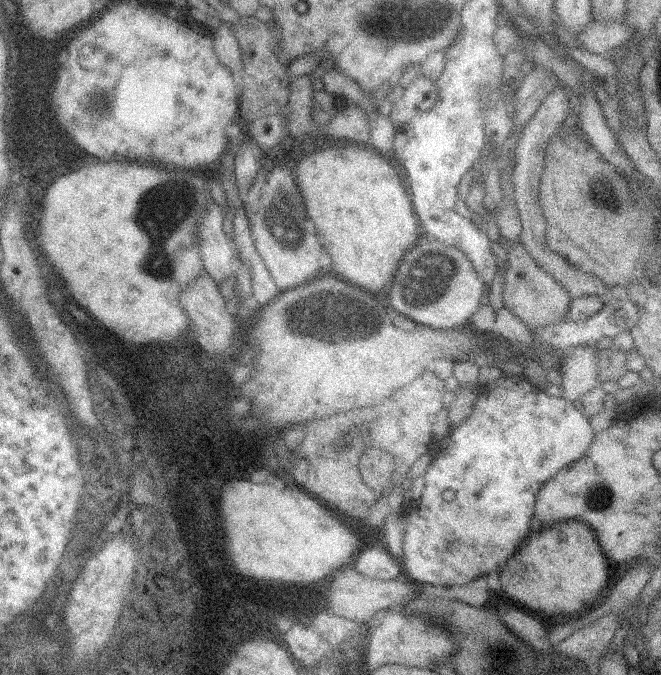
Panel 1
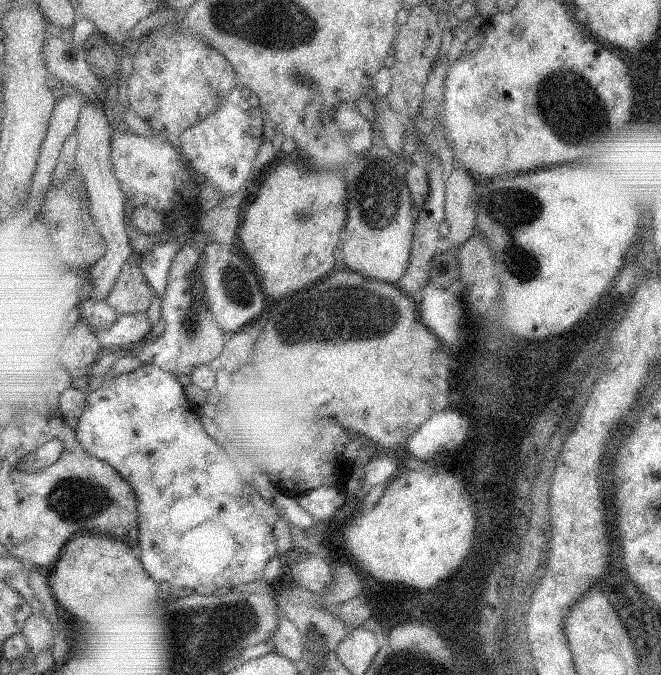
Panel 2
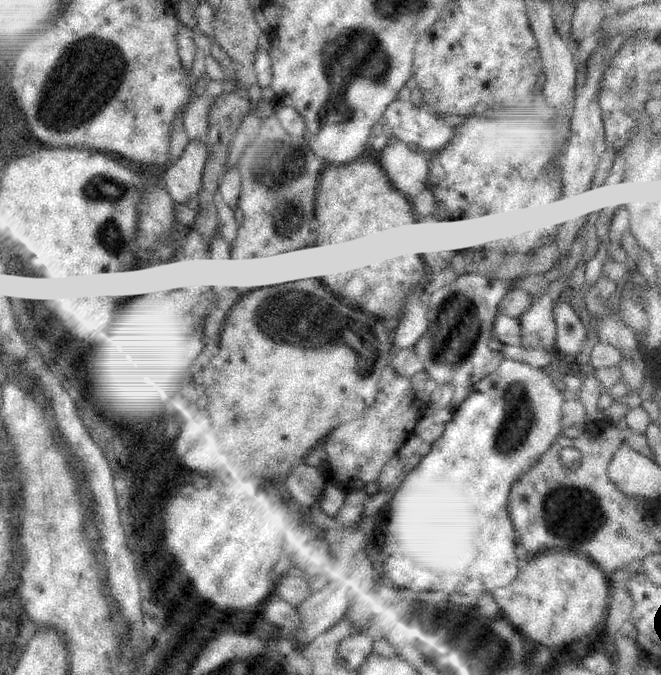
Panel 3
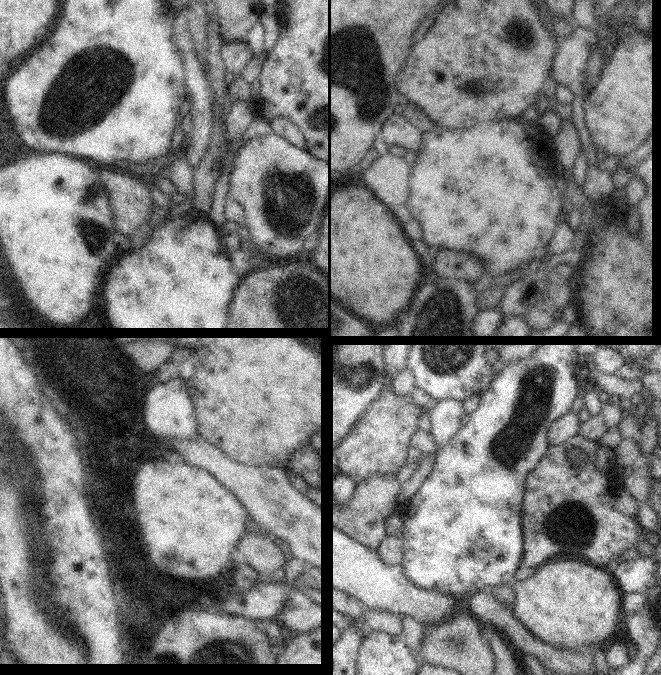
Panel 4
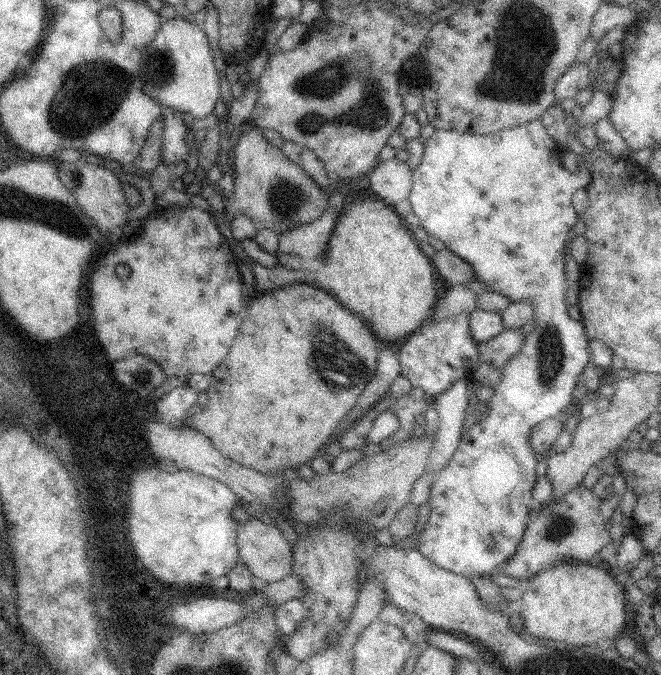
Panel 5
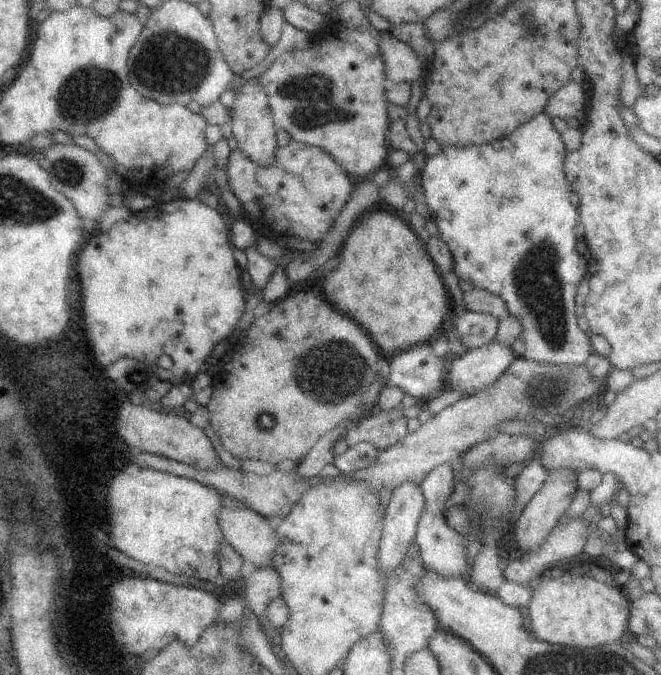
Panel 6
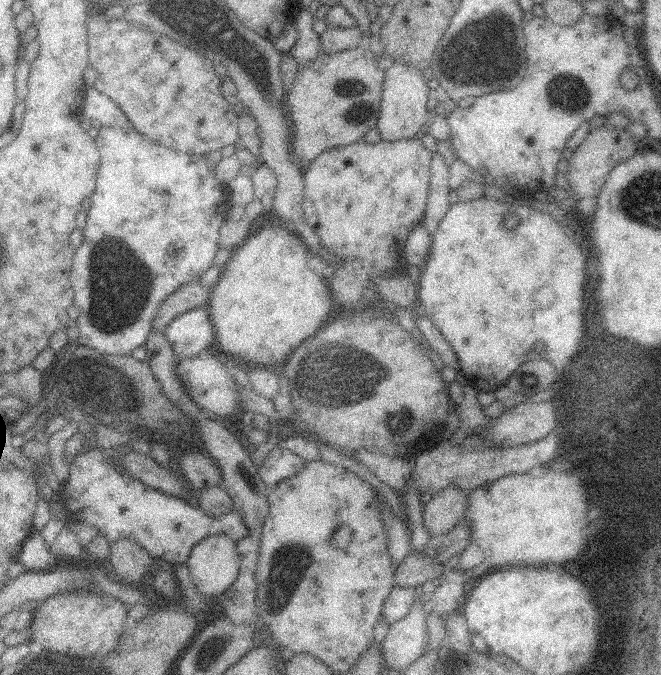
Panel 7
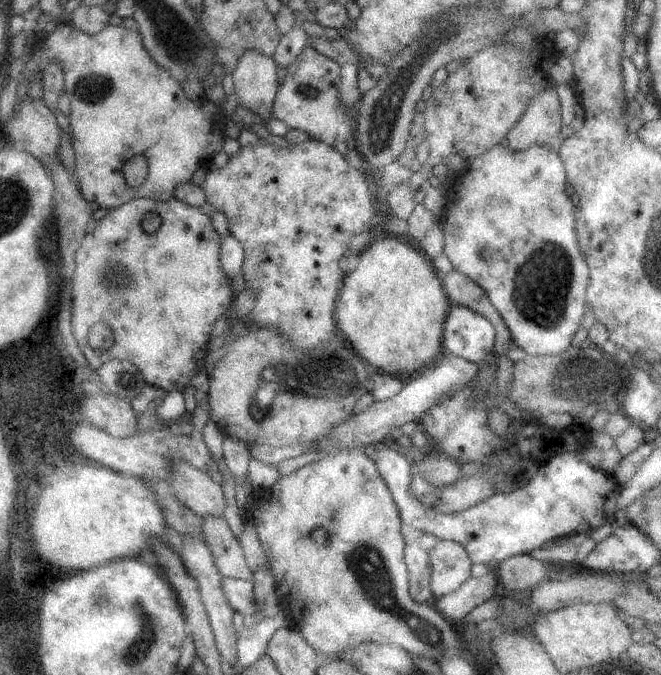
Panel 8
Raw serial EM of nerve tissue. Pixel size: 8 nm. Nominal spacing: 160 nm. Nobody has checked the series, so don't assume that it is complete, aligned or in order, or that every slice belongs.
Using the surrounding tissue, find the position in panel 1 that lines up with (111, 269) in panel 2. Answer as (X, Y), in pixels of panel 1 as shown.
(549, 269)

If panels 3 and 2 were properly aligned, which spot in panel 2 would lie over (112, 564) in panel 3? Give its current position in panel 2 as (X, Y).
(554, 554)

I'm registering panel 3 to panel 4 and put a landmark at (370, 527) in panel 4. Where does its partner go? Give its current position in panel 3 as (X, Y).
(364, 522)

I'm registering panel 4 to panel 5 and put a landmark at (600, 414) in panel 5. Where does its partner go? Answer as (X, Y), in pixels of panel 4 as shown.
(602, 421)

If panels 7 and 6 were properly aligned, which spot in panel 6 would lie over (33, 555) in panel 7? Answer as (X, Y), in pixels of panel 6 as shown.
(627, 555)

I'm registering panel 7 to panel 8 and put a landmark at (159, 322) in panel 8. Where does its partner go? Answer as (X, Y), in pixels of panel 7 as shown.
(501, 322)

